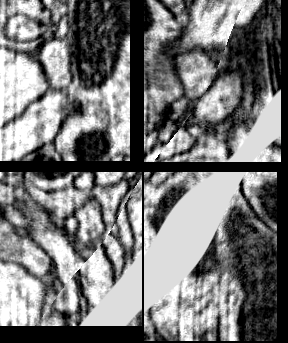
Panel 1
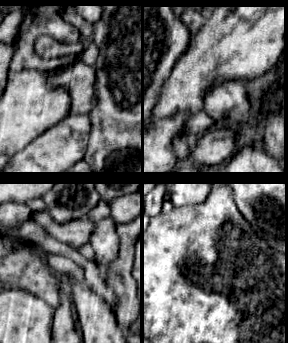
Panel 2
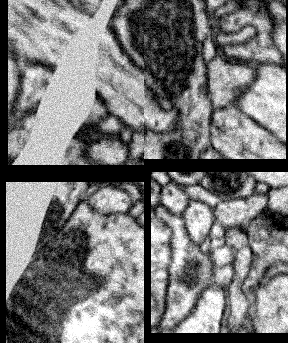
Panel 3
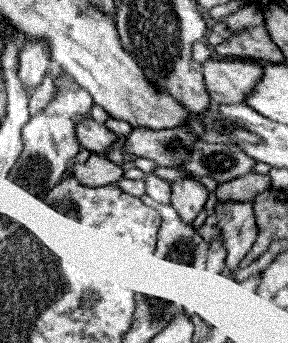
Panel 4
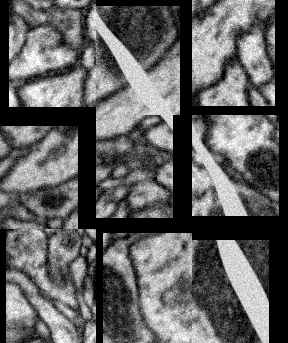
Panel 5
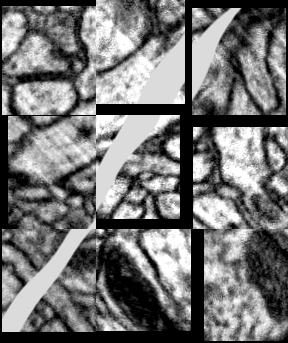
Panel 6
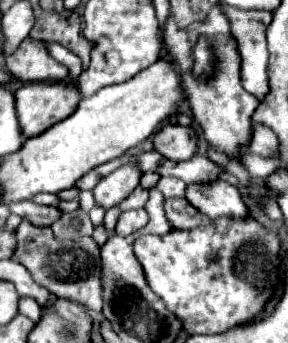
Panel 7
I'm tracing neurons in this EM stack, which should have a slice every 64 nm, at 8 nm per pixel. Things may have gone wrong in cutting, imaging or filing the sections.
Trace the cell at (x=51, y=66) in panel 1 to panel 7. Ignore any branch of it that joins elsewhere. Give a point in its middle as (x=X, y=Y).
(x=38, y=106)

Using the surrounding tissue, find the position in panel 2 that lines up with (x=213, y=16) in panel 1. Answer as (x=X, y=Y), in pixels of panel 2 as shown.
(x=235, y=37)

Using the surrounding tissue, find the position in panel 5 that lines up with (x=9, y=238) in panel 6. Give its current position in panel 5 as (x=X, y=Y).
(x=11, y=258)

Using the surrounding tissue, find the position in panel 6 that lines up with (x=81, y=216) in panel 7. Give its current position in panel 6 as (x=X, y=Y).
(x=82, y=212)

